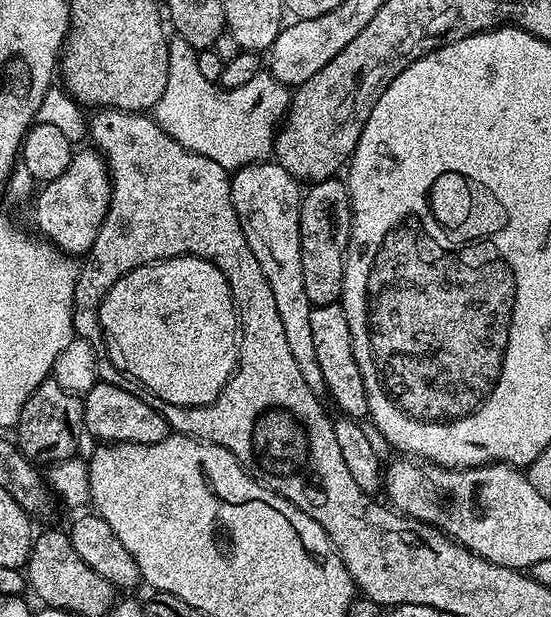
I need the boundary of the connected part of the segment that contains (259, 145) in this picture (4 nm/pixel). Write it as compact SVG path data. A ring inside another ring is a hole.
M175 38L168 43L167 49L169 50L169 82L165 82L165 94L161 94L161 98L155 104L153 119L160 126L164 124L175 124L175 140L178 144L185 146L191 152L201 154L205 158L213 158L213 162L217 162L217 166L221 166L222 168L234 170L243 168L247 164L266 161L272 155L276 135L286 117L287 109L291 106L292 93L289 91L288 85L283 84L276 76L272 76L270 71L263 70L258 73L257 82L252 83L248 87L235 89L224 88L216 83L216 81L204 78L201 70L197 70L197 52L196 49L189 46L189 42Z

